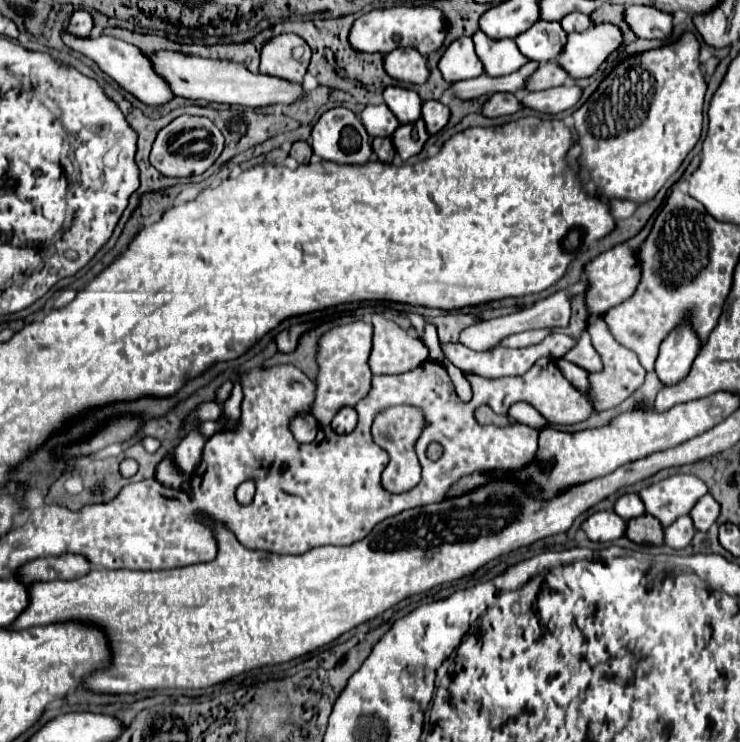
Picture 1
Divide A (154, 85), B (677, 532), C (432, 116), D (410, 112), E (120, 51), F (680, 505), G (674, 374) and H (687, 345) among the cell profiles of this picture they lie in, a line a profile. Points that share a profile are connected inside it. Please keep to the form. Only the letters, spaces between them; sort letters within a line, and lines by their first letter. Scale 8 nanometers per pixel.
A E
B
C
D
F
G H

